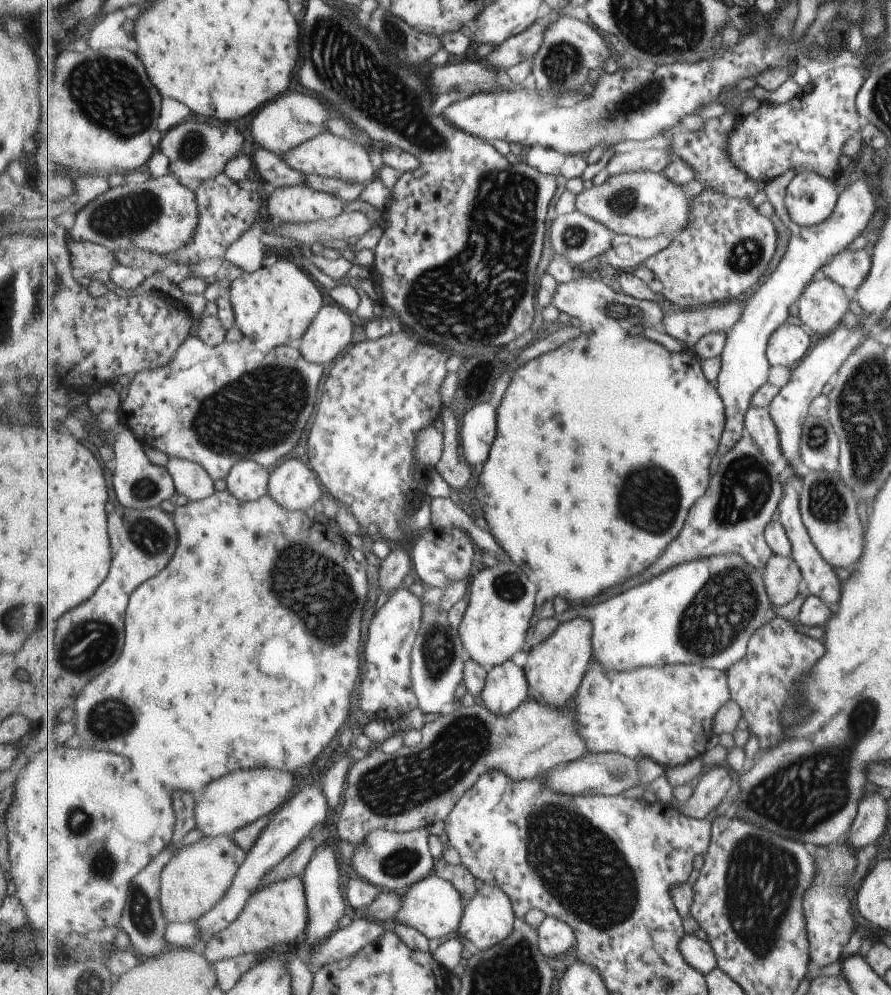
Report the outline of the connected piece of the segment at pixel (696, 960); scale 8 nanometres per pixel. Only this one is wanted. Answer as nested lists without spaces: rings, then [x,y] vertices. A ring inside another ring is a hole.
[[[686,934],[685,940],[681,940],[681,952],[684,953],[685,960],[705,976],[719,966],[713,946],[699,936]]]

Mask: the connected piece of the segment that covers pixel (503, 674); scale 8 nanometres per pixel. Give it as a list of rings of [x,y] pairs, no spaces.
[[[509,661],[489,669],[482,701],[493,714],[505,716],[528,700],[527,688],[529,682],[524,668],[519,668],[515,662]]]

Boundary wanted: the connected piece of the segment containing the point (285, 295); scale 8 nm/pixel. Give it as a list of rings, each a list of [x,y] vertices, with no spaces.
[[[279,260],[270,268],[262,267],[256,272],[243,272],[239,277],[232,278],[230,285],[230,300],[235,312],[235,324],[244,337],[250,338],[264,348],[274,349],[288,346],[291,342],[302,340],[305,332],[312,327],[313,320],[317,319],[323,309],[323,294],[317,288],[317,284],[309,278],[295,262],[290,260]]]

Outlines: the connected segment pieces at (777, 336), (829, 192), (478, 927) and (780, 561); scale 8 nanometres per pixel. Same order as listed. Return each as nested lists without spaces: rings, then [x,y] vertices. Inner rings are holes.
[[[783,324],[769,340],[768,360],[771,366],[790,366],[792,369],[804,360],[811,344],[803,326]]]
[[[801,170],[786,188],[784,205],[787,216],[798,226],[820,224],[833,211],[837,195],[833,182],[815,172]]]
[[[484,884],[477,890],[473,900],[465,903],[465,913],[461,918],[460,934],[468,939],[472,950],[487,950],[504,943],[513,935],[516,915],[514,914],[512,898],[497,884]]]
[[[774,555],[764,569],[765,587],[771,603],[777,607],[789,604],[803,589],[803,574],[792,557]]]

